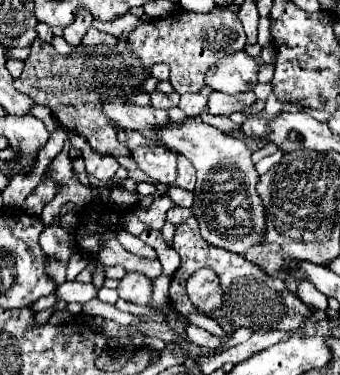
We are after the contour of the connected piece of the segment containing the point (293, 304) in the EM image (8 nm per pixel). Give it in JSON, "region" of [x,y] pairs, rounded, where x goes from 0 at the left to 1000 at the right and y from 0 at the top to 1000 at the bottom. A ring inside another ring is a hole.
{"region":[[[559,579],[553,589],[541,589],[535,600],[518,605],[506,659],[529,675],[535,707],[506,733],[500,803],[506,803],[506,819],[535,840],[582,835],[582,824],[571,824],[571,813],[559,813],[559,797],[547,792],[547,749],[571,723],[582,723],[594,712],[618,712],[647,739],[659,792],[653,792],[653,824],[641,824],[641,835],[629,835],[629,856],[641,856],[641,867],[671,888],[682,888],[682,877],[676,877],[676,867],[665,867],[665,856],[688,856],[688,883],[712,877],[712,872],[741,877],[753,888],[794,888],[794,883],[818,883],[818,877],[865,883],[865,877],[882,877],[935,829],[929,819],[882,803],[871,781],[853,781],[841,771],[835,749],[782,733],[753,701],[729,696],[718,680],[676,675],[665,664],[612,653],[588,627],[582,595],[571,579]]]}

